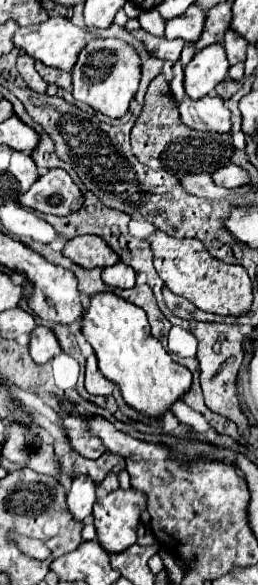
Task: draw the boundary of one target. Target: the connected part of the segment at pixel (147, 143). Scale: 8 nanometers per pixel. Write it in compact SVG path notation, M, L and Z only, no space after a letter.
M160 73L156 79L152 79L146 91L146 103L142 107L142 113L132 127L132 153L138 157L140 163L148 165L150 169L166 169L182 177L186 173L214 173L226 167L230 163L230 157L234 155L234 145L230 133L196 131L186 127L180 121L180 113L172 97L170 85Z

